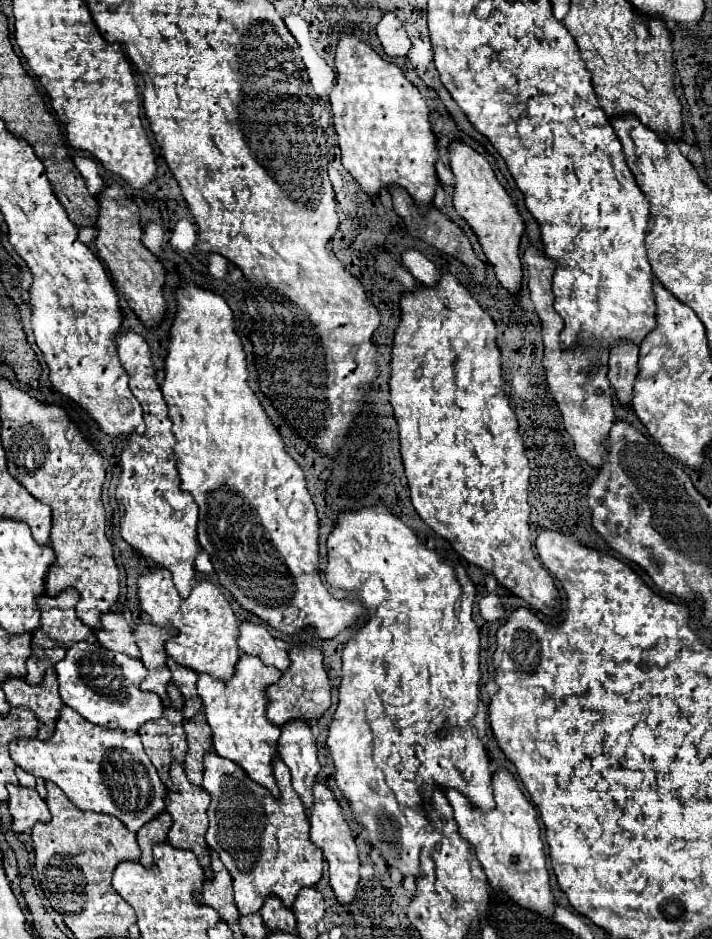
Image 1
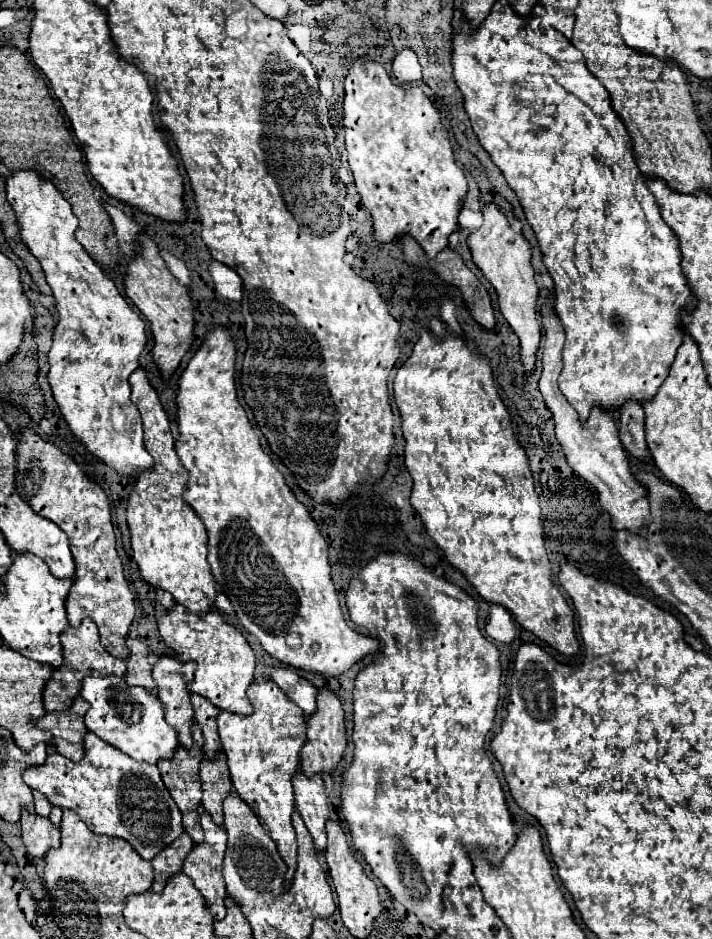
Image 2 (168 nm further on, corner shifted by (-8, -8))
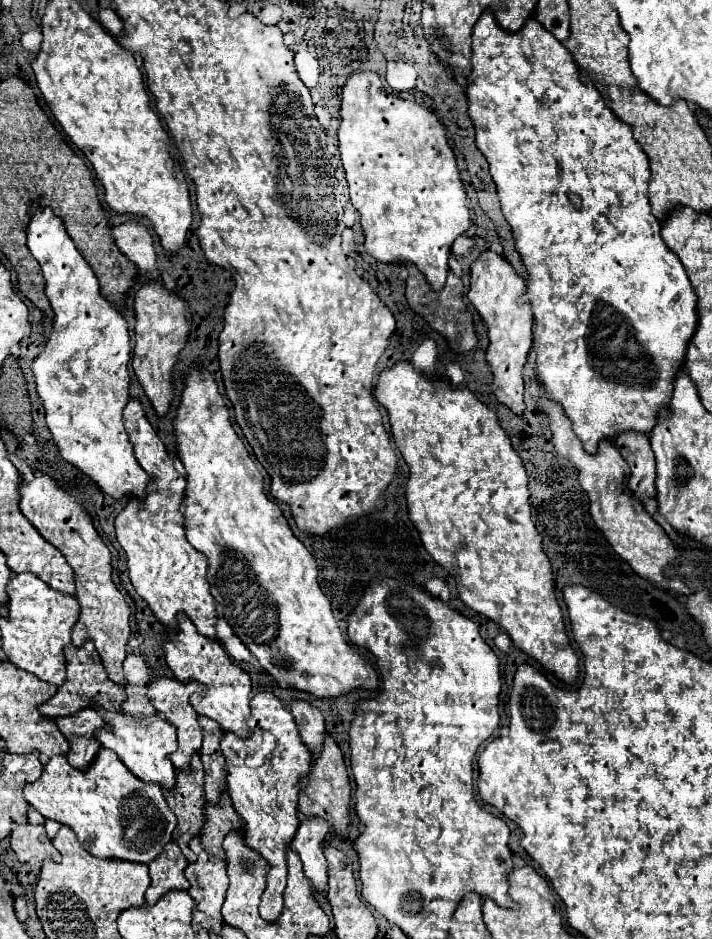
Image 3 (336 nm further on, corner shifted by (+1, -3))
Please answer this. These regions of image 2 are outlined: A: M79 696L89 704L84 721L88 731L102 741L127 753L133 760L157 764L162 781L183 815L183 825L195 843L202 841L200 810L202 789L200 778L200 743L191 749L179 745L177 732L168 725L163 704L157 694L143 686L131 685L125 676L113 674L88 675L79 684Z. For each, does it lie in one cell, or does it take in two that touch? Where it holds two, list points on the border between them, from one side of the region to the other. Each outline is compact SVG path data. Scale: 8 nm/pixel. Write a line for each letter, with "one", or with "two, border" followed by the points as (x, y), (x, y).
A: two, border (178, 743), (169, 757), (159, 759), (157, 763)

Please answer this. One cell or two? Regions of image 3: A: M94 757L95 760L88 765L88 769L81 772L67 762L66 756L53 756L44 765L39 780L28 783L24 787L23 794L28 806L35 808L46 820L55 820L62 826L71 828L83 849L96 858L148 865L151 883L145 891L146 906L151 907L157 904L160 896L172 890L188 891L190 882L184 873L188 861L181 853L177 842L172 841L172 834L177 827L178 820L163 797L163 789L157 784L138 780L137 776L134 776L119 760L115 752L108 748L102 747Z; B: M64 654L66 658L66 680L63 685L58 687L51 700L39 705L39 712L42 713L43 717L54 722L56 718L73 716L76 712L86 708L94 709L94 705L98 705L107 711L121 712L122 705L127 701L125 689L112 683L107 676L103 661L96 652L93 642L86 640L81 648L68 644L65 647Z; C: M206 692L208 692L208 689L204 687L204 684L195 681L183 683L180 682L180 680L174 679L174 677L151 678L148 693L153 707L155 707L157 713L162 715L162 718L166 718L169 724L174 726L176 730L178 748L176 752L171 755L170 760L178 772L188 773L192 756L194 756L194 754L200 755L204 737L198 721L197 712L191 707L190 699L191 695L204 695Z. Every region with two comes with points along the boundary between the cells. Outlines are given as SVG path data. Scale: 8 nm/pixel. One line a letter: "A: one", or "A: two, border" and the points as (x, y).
A: two, border (172, 841), (169, 841), (147, 864)
B: one
C: one

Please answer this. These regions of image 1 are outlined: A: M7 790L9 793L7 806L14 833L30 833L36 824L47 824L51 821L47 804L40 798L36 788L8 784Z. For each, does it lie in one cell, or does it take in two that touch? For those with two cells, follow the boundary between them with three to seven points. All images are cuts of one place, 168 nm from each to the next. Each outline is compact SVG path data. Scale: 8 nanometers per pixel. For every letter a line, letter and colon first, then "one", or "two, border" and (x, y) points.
A: one

